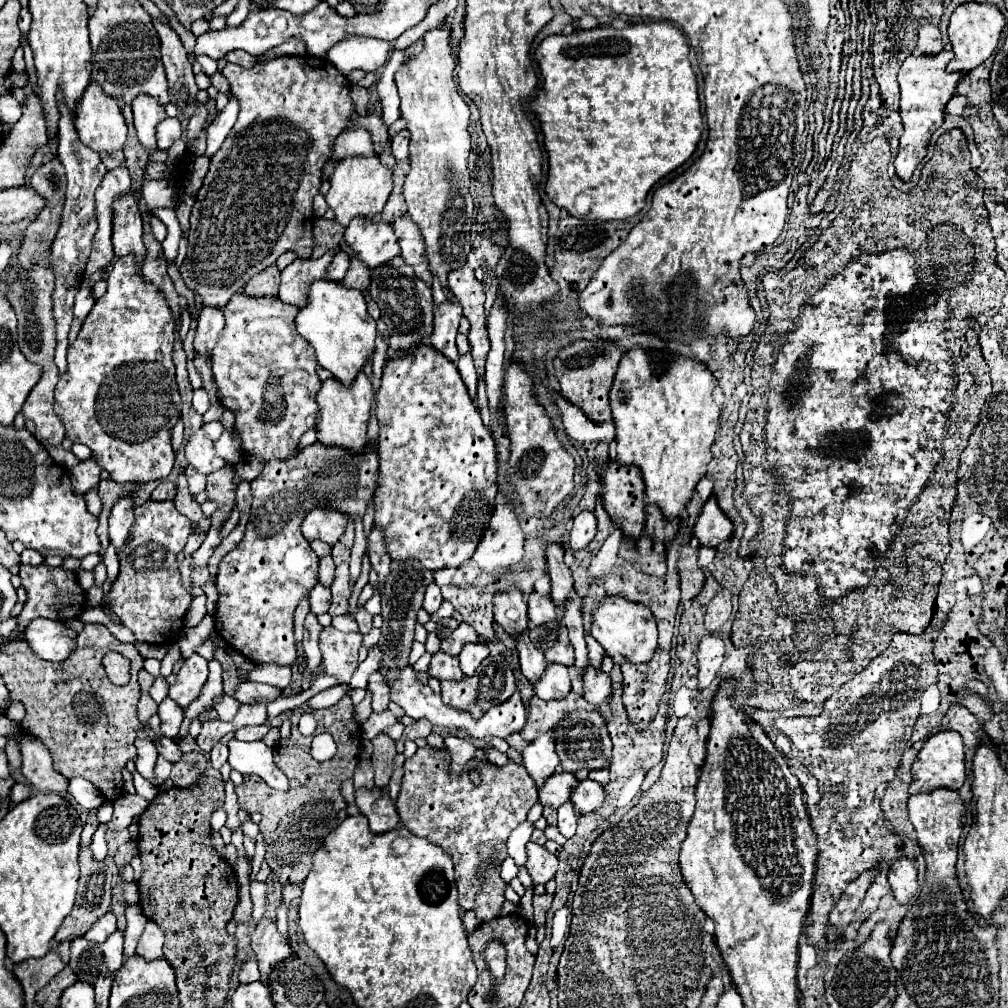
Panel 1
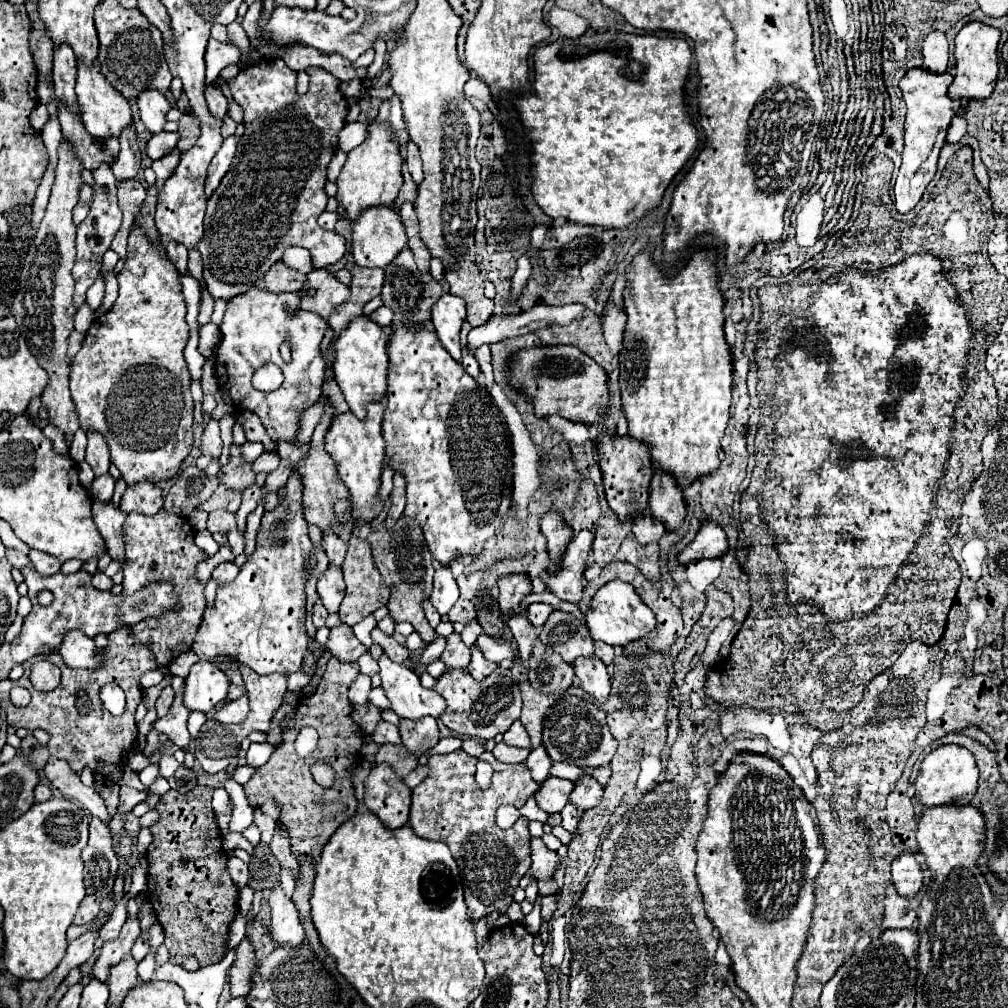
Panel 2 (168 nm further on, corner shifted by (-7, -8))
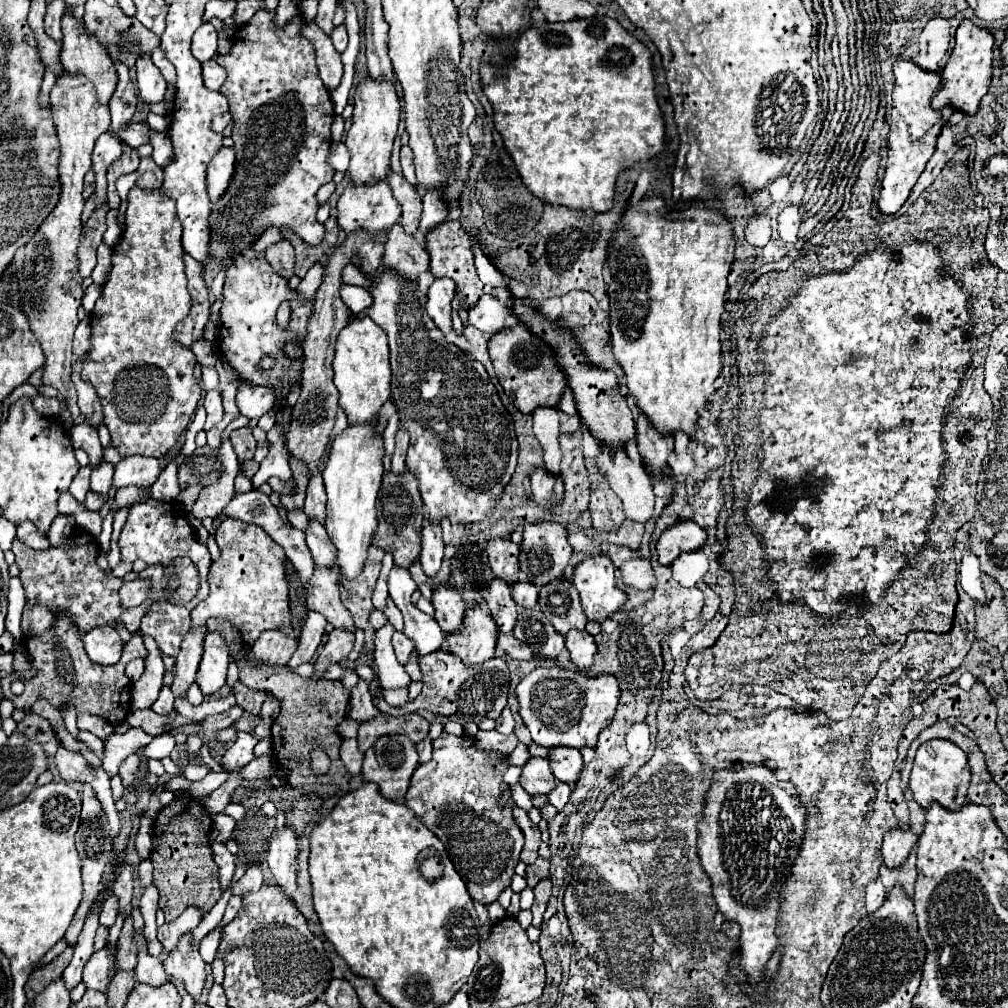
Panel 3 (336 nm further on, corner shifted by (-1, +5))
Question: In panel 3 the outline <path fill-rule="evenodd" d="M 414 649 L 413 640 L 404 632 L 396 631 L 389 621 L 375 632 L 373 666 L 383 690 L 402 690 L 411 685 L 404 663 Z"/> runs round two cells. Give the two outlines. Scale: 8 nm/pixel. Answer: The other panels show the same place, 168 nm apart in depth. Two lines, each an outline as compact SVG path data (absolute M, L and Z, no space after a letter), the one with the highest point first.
M387 621L374 635L374 663L376 678L383 690L408 688L411 677L405 672L404 664L399 663L392 646L393 625Z
M394 631L392 635L392 646L399 663L404 664L415 649L415 643L407 634L401 631Z

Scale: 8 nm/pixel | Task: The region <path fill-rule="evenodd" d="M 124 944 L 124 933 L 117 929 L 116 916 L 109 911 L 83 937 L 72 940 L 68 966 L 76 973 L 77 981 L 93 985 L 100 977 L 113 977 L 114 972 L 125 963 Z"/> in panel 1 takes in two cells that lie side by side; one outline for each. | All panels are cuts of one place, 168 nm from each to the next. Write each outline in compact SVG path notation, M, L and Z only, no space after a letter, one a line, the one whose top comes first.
M109 911L104 914L104 916L100 917L100 920L97 920L97 922L88 929L88 932L84 934L83 938L87 938L88 940L96 943L104 943L116 929L116 916L114 916L112 911Z
M118 929L104 943L92 942L79 936L70 944L68 966L76 973L77 981L93 985L100 977L113 977L114 972L125 963L124 944L124 933Z

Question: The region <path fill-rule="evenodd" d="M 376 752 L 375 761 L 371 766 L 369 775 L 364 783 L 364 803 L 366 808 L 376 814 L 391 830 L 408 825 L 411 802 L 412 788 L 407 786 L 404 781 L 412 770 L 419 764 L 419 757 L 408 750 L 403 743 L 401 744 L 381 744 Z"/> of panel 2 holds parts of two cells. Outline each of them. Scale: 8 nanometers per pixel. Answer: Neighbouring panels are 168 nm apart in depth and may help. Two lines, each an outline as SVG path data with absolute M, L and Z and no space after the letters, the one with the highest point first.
M403 743L401 744L381 744L381 747L376 752L374 763L377 764L390 764L393 771L401 779L405 779L412 770L415 770L419 764L419 757L416 757L413 752L408 750Z
M373 763L369 775L364 783L364 803L366 808L376 814L391 830L408 825L412 802L412 788L407 786L406 781L397 776L390 764Z

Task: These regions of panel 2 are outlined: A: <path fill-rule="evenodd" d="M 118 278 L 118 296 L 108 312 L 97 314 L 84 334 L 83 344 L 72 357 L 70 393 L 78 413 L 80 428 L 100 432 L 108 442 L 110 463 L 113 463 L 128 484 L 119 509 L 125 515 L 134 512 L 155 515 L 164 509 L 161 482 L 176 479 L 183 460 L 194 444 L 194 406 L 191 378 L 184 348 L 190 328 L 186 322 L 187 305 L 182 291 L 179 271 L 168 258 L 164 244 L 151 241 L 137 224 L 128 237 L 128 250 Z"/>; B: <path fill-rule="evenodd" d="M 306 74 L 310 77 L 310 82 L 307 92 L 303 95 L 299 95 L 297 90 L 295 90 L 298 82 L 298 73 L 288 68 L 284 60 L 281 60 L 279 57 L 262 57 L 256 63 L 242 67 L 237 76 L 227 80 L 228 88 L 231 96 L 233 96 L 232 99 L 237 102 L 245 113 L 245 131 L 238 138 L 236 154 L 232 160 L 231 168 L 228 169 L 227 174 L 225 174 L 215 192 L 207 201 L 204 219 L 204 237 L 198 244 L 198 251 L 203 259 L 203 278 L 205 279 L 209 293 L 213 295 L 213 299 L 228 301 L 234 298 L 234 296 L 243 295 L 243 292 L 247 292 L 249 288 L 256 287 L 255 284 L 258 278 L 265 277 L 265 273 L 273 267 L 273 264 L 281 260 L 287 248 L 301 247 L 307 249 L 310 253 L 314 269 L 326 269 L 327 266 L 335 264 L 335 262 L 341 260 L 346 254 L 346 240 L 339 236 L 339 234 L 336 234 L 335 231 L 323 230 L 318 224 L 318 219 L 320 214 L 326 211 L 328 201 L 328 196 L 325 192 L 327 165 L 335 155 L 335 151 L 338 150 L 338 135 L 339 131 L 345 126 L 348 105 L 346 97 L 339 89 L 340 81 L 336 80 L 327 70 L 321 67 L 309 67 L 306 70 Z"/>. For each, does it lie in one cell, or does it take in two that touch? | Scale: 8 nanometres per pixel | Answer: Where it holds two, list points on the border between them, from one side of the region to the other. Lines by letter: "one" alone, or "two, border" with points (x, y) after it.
A: two, border (159, 483), (144, 481), (128, 487)
B: one

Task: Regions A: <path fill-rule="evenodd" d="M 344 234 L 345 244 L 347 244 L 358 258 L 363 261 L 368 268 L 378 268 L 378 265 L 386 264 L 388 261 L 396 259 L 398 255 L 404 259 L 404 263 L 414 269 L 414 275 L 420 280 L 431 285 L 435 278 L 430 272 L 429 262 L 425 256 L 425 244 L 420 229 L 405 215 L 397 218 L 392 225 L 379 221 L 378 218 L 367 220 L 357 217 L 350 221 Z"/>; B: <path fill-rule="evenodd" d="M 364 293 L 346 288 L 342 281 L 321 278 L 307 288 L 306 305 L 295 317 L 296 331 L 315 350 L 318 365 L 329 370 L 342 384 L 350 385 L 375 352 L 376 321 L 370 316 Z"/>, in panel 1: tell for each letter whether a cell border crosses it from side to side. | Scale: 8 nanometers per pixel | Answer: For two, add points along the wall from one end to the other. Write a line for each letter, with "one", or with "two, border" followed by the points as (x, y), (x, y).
A: two, border (392, 225), (391, 228), (401, 254)
B: one

